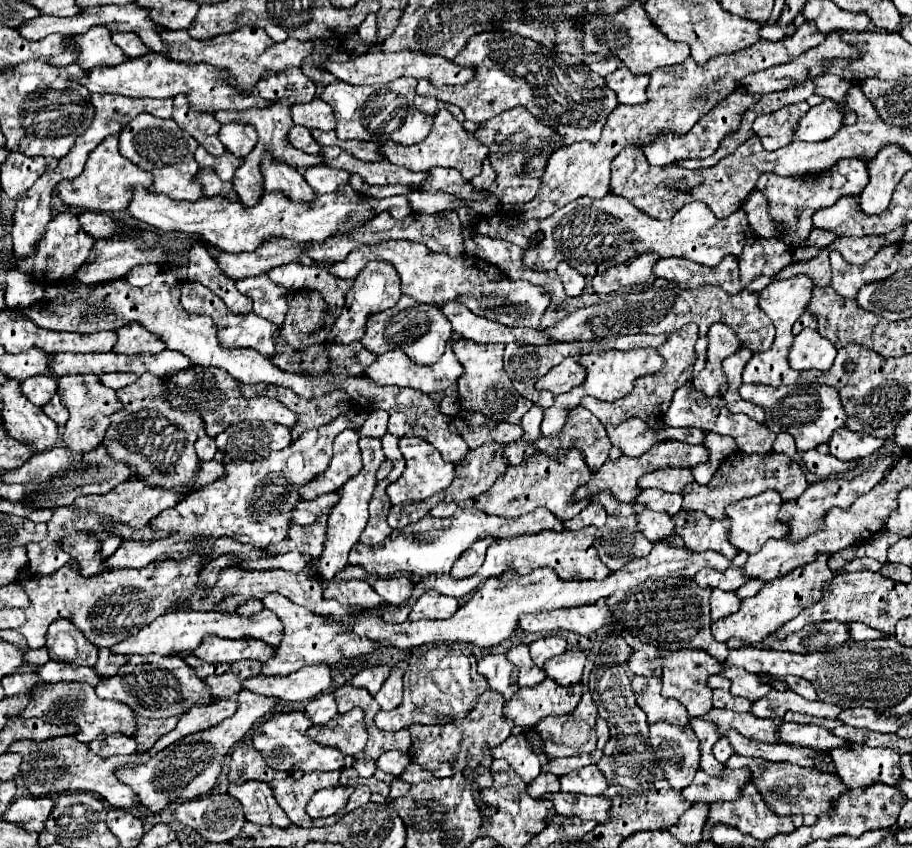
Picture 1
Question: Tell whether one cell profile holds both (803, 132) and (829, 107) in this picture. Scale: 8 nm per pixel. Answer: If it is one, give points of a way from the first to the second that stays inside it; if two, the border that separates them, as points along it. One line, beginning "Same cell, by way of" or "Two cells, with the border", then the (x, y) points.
Same cell, by way of (806, 133)

